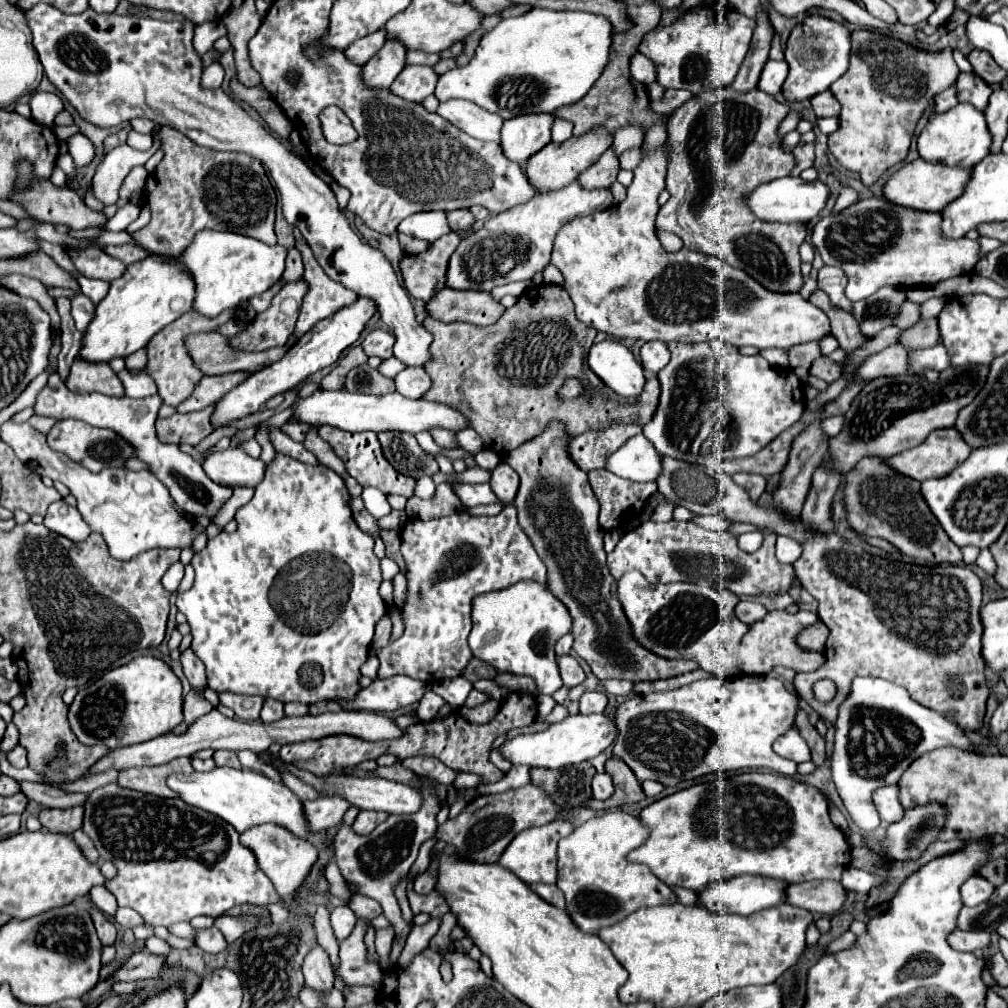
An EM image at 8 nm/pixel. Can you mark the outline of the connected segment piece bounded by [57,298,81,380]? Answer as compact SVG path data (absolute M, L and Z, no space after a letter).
M67 298L57 300L57 308L59 308L59 316L61 316L61 352L57 356L57 362L59 362L57 372L65 380L65 376L69 374L71 362L75 360L75 356L81 348L81 334L73 326L73 318L69 312L69 300Z

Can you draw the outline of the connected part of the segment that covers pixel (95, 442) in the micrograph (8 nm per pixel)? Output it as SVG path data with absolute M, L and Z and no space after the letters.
M61 420L53 426L53 430L47 434L47 442L53 450L67 454L71 460L79 462L81 466L85 466L91 472L99 472L103 468L123 468L127 460L135 458L135 448L121 438L119 434L115 434L113 430L107 428L95 428L87 422L81 420Z

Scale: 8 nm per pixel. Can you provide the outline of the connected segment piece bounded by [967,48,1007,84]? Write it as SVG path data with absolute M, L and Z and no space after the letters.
M973 48L967 54L967 60L971 62L975 74L981 76L983 80L987 80L987 84L1001 84L1007 78L1007 72L1003 72L1003 68L985 50Z

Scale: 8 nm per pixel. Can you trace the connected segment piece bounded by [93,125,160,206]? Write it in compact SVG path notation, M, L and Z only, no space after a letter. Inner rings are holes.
M156 125L152 130L154 144L147 152L137 152L137 150L129 148L127 144L121 144L103 156L103 160L97 166L97 172L93 176L93 186L95 186L95 192L101 196L101 200L107 206L117 204L119 188L121 188L125 176L129 174L129 170L139 164L143 166L160 149L159 129L160 126Z

